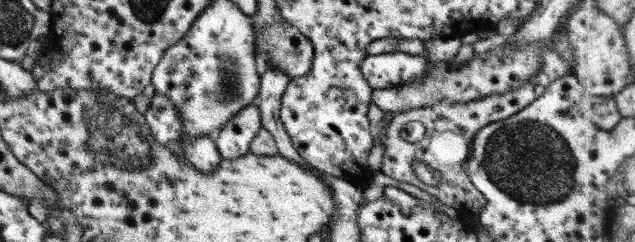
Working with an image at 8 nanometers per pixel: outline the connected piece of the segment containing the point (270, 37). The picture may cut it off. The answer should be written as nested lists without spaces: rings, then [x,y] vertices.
[[[282,21],[253,29],[256,31],[256,52],[266,65],[279,68],[290,79],[309,71],[313,61],[311,44],[292,25]]]

